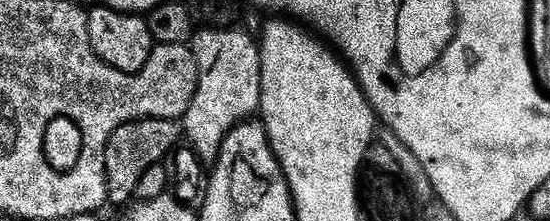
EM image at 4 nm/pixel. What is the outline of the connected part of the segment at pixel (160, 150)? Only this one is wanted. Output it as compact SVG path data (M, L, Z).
M136 119L115 129L105 146L105 189L108 202L128 204L134 198L143 173L156 163L164 164L182 139L182 128L171 119Z

